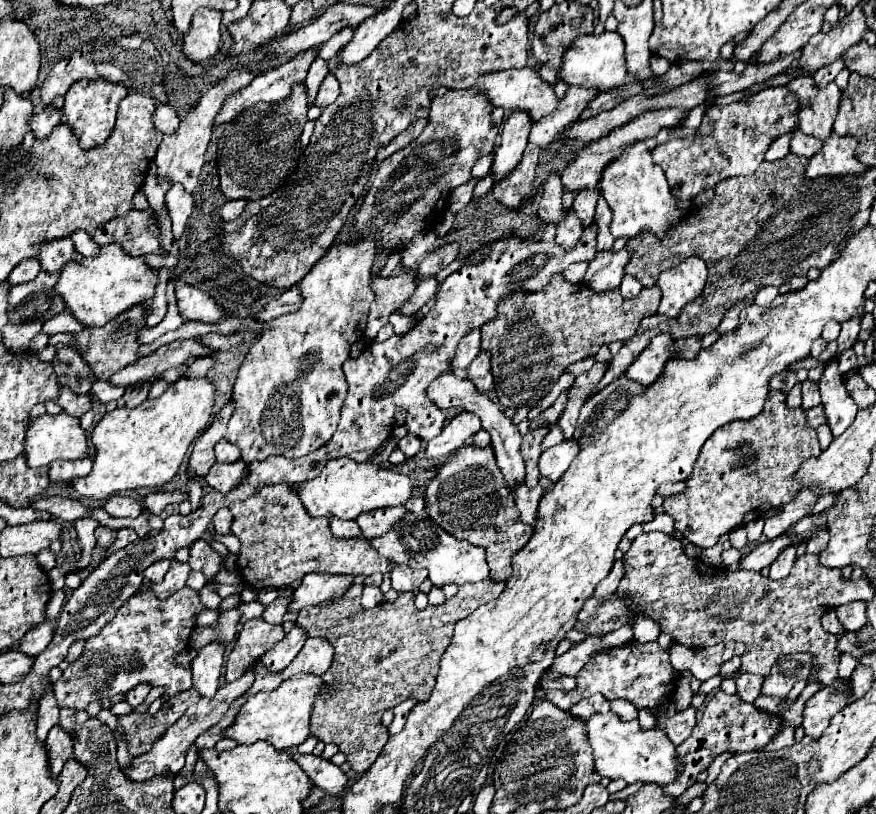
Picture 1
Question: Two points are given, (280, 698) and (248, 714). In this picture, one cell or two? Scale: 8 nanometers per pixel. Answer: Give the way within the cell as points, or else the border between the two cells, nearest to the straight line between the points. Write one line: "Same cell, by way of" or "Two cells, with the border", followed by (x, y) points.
Same cell, by way of (252, 717)

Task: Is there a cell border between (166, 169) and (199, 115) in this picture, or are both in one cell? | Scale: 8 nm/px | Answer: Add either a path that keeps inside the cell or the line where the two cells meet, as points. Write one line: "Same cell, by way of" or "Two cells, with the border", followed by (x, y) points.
Same cell, by way of (166, 161)

